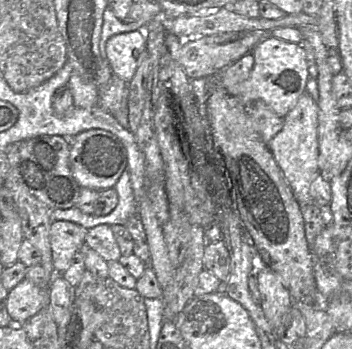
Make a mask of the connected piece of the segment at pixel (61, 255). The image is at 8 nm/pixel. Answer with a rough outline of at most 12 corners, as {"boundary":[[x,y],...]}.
{"boundary":[[70,221],[50,225],[57,275],[85,247],[86,228]]}

